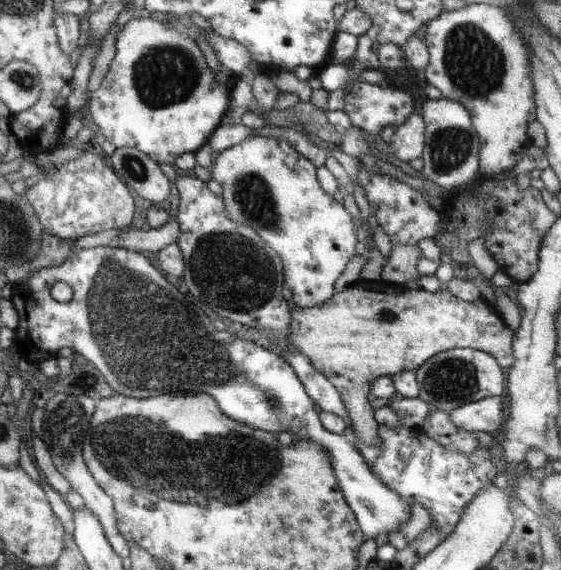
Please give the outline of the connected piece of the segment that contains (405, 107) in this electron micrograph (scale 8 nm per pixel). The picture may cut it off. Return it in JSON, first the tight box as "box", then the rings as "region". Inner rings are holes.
{"box":[343,81,414,135],"region":[[[356,81],[344,94],[343,113],[350,119],[351,125],[366,131],[368,134],[380,135],[386,125],[394,125],[396,128],[409,114],[413,113],[414,100],[405,91],[398,88],[397,84],[391,83],[388,88],[380,88],[378,84],[368,84]]]}

